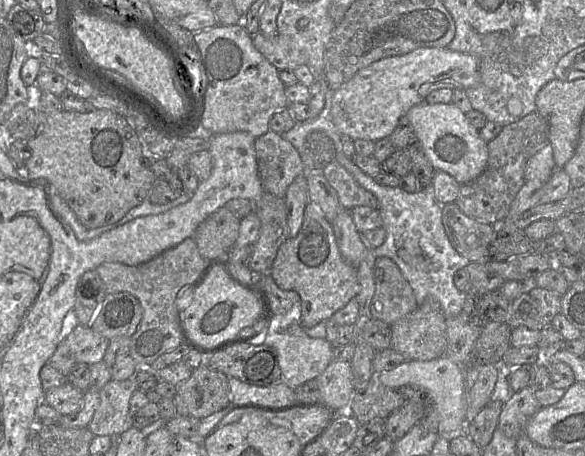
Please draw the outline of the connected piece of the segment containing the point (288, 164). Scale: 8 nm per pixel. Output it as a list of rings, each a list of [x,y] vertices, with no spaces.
[[[269,130],[255,139],[258,173],[264,191],[284,198],[294,179],[306,172],[297,149],[281,135]]]

